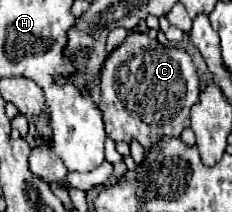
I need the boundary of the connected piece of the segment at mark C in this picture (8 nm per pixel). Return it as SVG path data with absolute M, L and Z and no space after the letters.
M128 33L126 41L110 53L104 63L100 79L100 109L104 113L104 125L110 139L118 141L138 141L144 149L154 147L162 137L180 137L184 127L190 127L190 107L198 103L200 79L190 55L184 49L164 47L146 33Z

